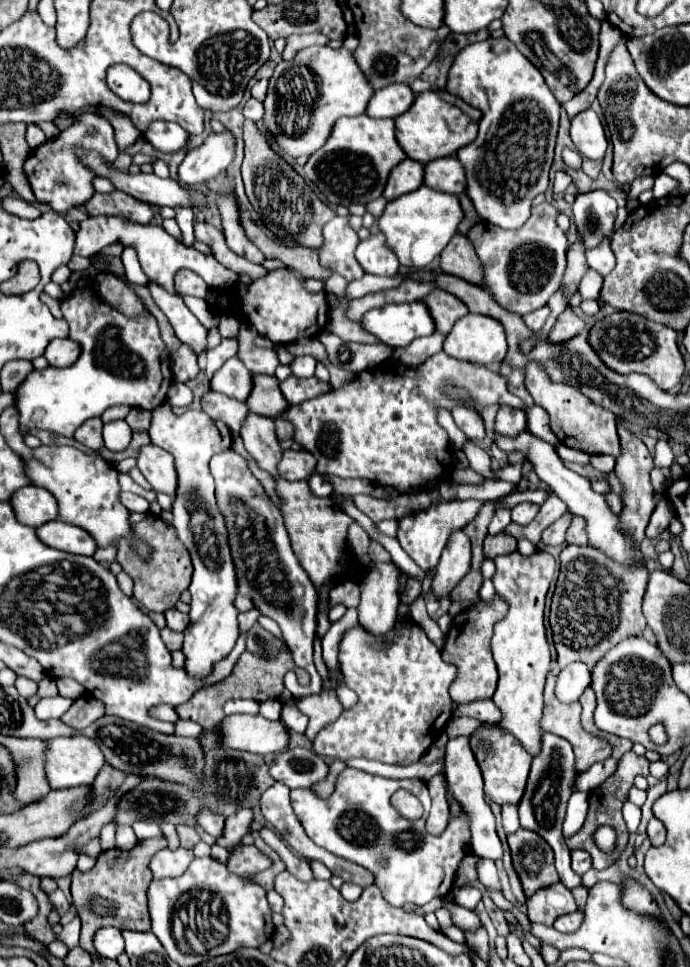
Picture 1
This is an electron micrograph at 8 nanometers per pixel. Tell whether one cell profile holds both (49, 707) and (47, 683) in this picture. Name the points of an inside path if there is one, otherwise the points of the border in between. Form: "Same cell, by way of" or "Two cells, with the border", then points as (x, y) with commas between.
Two cells, with the border (33, 707), (35, 706), (35, 703), (38, 700), (41, 700), (42, 698), (54, 697), (59, 695)

